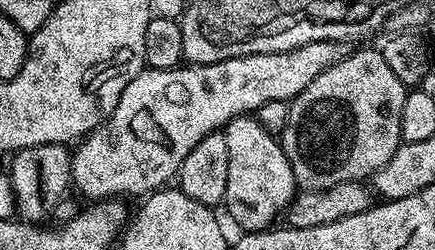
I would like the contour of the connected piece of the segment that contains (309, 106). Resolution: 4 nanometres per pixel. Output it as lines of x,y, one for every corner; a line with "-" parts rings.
374,48
374,50
355,49
344,60
340,60
336,64
329,66
324,72
320,72
320,76
316,76
316,80
312,80
312,84
308,84
308,88
304,88
304,92
300,92
289,103
288,120
280,135
282,147
288,156
288,164
292,164
295,183
303,190
332,188
332,184
360,182
369,179
380,168
384,168
384,164
388,164
388,160
392,160
396,148
403,143
402,133
400,132
400,112
404,112
404,100
407,93
408,87
400,80
396,80
395,74
392,73
392,68
388,68
388,64
384,64
384,56
381,49
378,48

